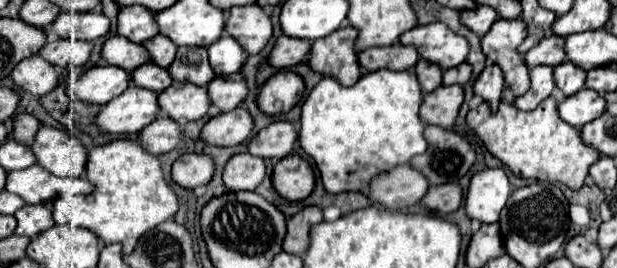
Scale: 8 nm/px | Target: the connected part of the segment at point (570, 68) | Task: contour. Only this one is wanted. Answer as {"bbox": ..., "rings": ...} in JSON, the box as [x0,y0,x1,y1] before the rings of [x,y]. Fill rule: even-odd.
{"bbox":[554,62,586,96],"rings":[[[564,62],[554,66],[554,80],[556,80],[556,86],[564,92],[564,96],[572,96],[584,86],[586,72],[570,62]]]}

